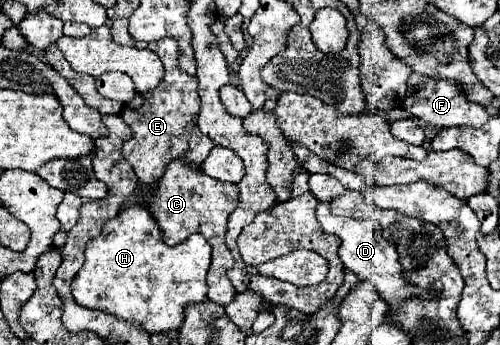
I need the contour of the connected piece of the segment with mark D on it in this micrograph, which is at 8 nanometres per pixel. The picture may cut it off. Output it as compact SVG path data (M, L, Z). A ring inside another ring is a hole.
M319 202L317 204L317 220L321 224L321 228L327 234L337 234L341 238L341 246L339 246L339 258L343 262L343 266L353 272L357 278L358 283L363 283L365 280L373 280L373 287L377 288L378 296L383 300L389 302L391 310L395 306L399 306L403 300L411 298L411 296L421 296L421 298L429 298L429 290L423 288L415 288L411 286L405 278L403 278L403 268L399 264L397 258L397 248L395 244L389 244L383 238L383 232L379 226L373 226L365 220L351 220L351 218L339 218L333 216L329 212L329 202ZM359 278L363 278L359 282Z

